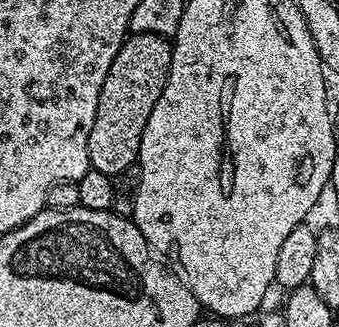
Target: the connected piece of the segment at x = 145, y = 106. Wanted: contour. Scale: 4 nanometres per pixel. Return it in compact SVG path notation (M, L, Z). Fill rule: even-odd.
M152 33L131 34L122 43L112 61L112 69L108 69L108 77L104 77L100 101L96 105L96 121L92 121L92 133L88 133L88 157L93 170L113 177L121 171L131 170L137 164L144 125L148 125L148 117L152 114L156 101L160 101L160 93L170 72L171 46L171 40L167 36Z

